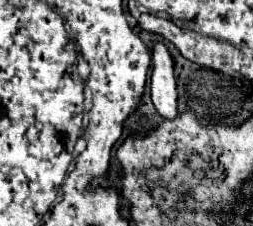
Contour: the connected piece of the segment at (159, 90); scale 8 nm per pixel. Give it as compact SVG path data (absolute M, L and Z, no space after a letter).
M155 43L153 49L151 99L163 119L177 117L177 83L173 77L173 59L163 43Z

